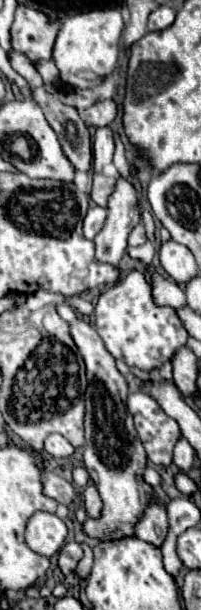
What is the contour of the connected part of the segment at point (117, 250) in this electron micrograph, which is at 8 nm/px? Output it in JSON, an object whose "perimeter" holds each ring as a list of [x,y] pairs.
{"perimeter":[[[118,179],[116,191],[108,201],[108,219],[102,231],[94,237],[96,261],[118,265],[126,253],[128,233],[140,223],[136,191],[126,179]]]}

